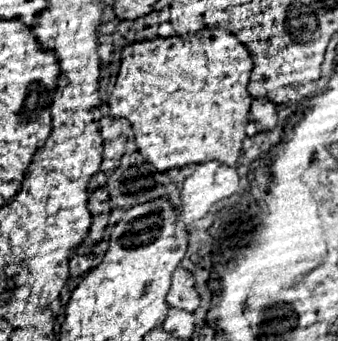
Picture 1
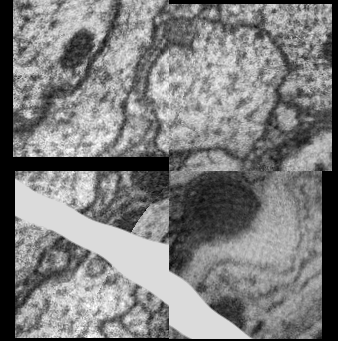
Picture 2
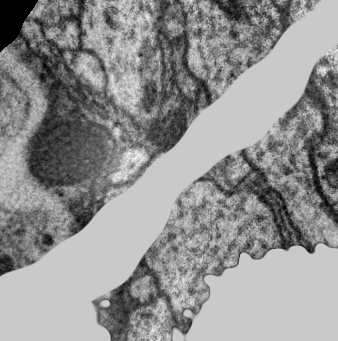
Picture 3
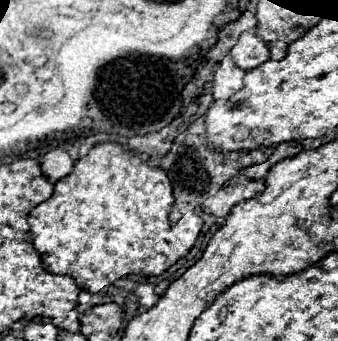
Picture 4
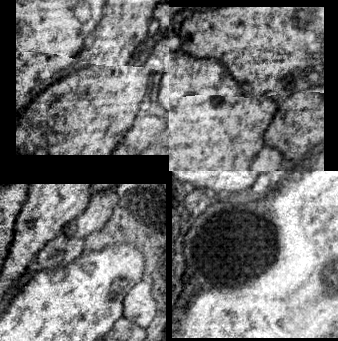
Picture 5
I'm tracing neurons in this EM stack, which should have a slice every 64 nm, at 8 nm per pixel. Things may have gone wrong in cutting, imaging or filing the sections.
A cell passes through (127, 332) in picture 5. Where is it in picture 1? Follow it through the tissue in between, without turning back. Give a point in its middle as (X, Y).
(180, 323)

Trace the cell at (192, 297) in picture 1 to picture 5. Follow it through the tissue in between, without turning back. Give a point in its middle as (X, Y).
(139, 307)

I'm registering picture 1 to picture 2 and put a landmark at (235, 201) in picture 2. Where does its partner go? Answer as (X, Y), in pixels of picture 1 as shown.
(248, 224)

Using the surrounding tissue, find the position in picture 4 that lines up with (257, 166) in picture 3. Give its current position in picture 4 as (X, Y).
(226, 223)

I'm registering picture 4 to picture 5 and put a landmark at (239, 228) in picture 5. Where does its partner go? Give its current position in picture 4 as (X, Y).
(125, 106)

